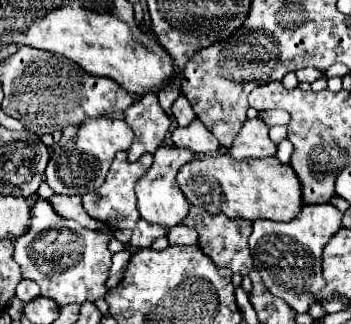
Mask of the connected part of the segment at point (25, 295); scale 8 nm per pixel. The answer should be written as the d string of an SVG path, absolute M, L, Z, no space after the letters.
M25 280L19 282L19 286L17 286L17 298L21 302L31 302L31 300L35 300L39 296L41 296L39 294L39 286L35 286L35 282L25 282Z

